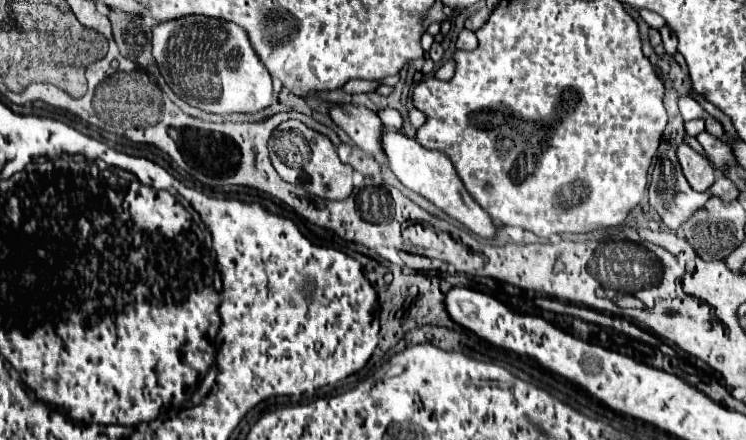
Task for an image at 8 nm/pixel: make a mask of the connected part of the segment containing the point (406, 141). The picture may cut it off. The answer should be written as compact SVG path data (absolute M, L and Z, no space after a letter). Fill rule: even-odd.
M383 129L381 137L379 137L379 143L381 143L381 149L387 157L387 163L389 163L391 171L397 175L397 179L407 189L423 195L425 199L435 203L439 209L443 209L449 217L461 221L463 225L467 225L473 233L477 233L481 237L491 237L495 233L493 219L467 193L467 189L461 183L461 179L459 179L453 163L449 161L449 157L445 157L441 151L429 151L423 145L419 145L417 139L411 139L405 133L393 131L393 129Z

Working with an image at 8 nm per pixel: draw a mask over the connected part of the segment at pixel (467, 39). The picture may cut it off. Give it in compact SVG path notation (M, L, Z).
M463 29L463 31L459 33L459 37L457 37L457 49L467 49L467 51L471 51L471 49L475 49L475 47L477 47L477 37L475 37L475 33L469 31L469 29Z

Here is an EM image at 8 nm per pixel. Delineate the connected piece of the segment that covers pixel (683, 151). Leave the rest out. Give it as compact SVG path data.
M683 143L677 149L677 157L679 157L679 163L683 167L683 173L689 181L689 185L695 191L707 191L713 185L715 169L711 167L711 163L701 153L697 153L693 147Z

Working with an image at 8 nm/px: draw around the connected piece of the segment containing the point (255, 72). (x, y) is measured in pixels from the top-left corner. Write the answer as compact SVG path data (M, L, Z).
M181 17L179 21L161 21L153 27L153 57L159 65L161 75L169 83L169 87L189 105L199 107L209 113L255 113L271 105L273 85L271 75L265 65L259 61L247 33L243 27L215 19L215 17Z

